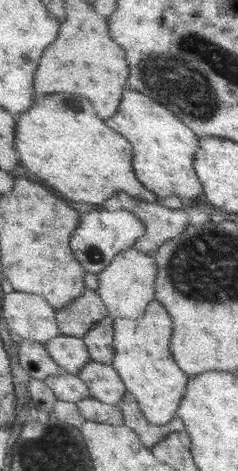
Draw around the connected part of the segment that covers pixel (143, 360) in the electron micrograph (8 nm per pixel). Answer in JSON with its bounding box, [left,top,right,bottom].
[114,300,190,425]

